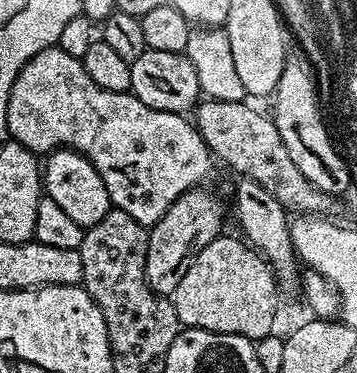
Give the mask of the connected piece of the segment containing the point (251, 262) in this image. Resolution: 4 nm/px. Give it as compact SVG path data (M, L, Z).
M229 233L219 235L212 245L200 249L192 265L188 265L188 273L180 277L172 302L183 328L239 335L251 341L268 337L275 330L280 288L274 270L249 243L238 239Z

